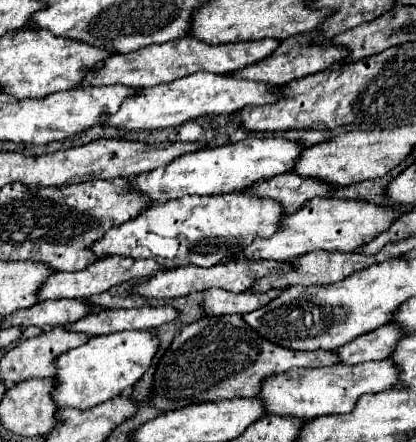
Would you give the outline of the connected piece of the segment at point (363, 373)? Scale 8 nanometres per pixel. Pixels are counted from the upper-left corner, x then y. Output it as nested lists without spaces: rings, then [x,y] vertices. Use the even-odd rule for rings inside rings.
[[[388,358],[380,362],[364,362],[358,366],[348,366],[338,362],[328,368],[312,368],[312,370],[292,368],[284,374],[266,378],[260,390],[260,398],[268,414],[312,420],[316,416],[350,412],[362,394],[376,394],[394,388],[398,384],[400,384],[400,372],[396,372],[396,364],[392,364],[392,360]]]

